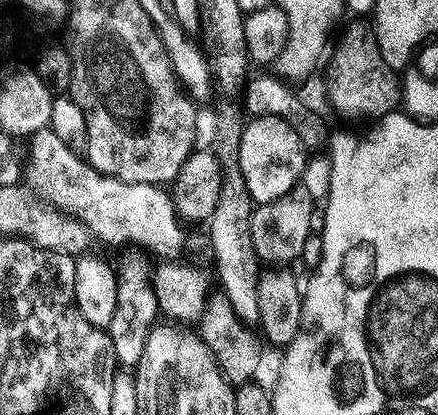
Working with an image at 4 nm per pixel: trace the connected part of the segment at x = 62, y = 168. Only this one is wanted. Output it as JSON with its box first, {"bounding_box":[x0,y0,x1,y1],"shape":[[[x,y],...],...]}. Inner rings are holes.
{"bounding_box":[31,127,186,258],"shape":[[[50,127],[33,134],[31,143],[33,143],[32,186],[55,207],[83,222],[96,239],[98,236],[105,244],[138,244],[139,247],[161,256],[157,258],[181,256],[179,254],[185,244],[186,225],[177,213],[172,195],[164,187],[155,184],[132,184],[114,176],[103,175],[91,167],[88,160],[78,155],[74,149],[67,147],[59,138],[59,134],[55,134]]]}

